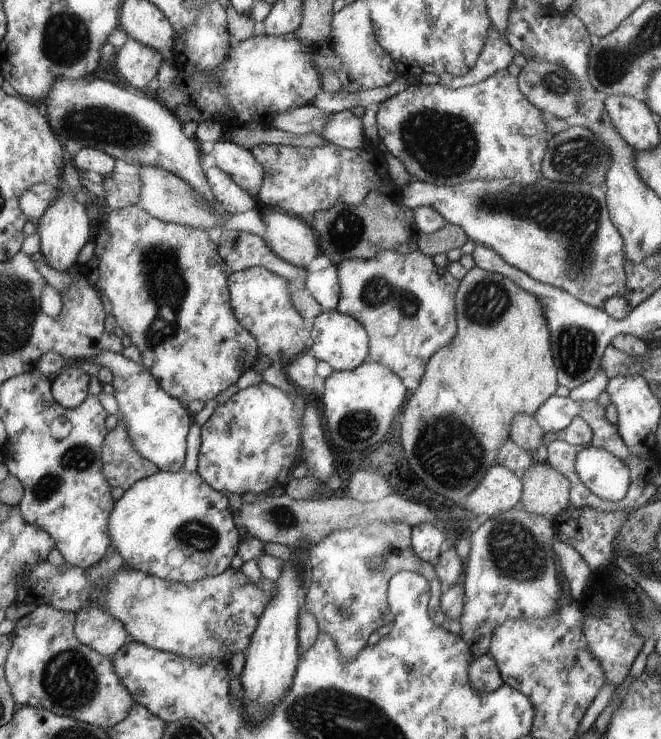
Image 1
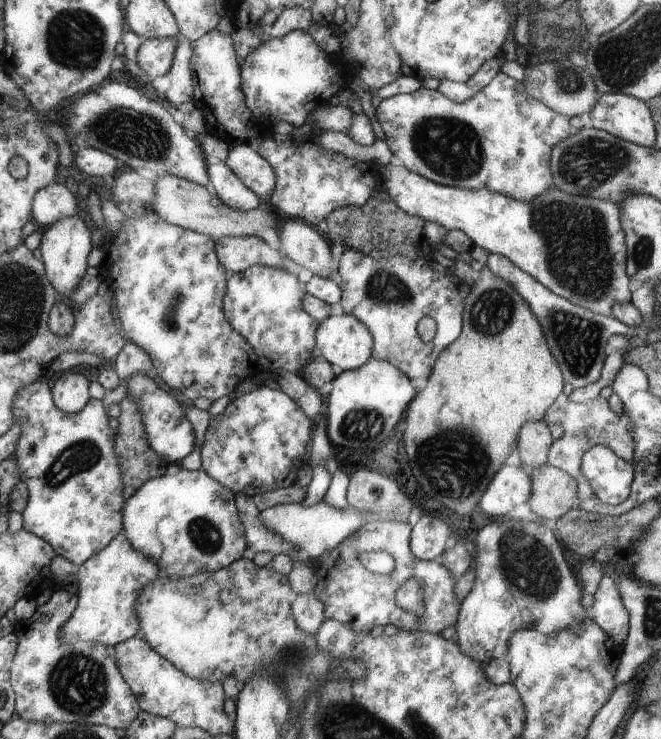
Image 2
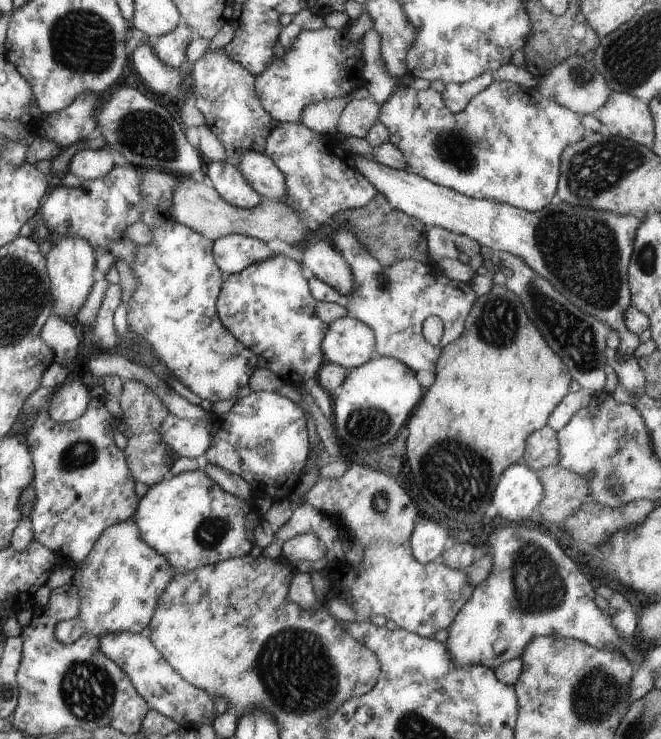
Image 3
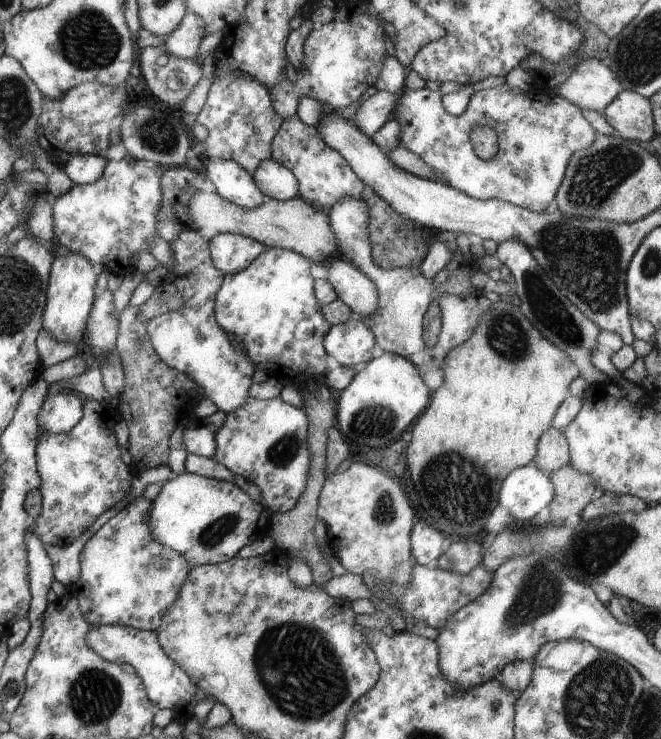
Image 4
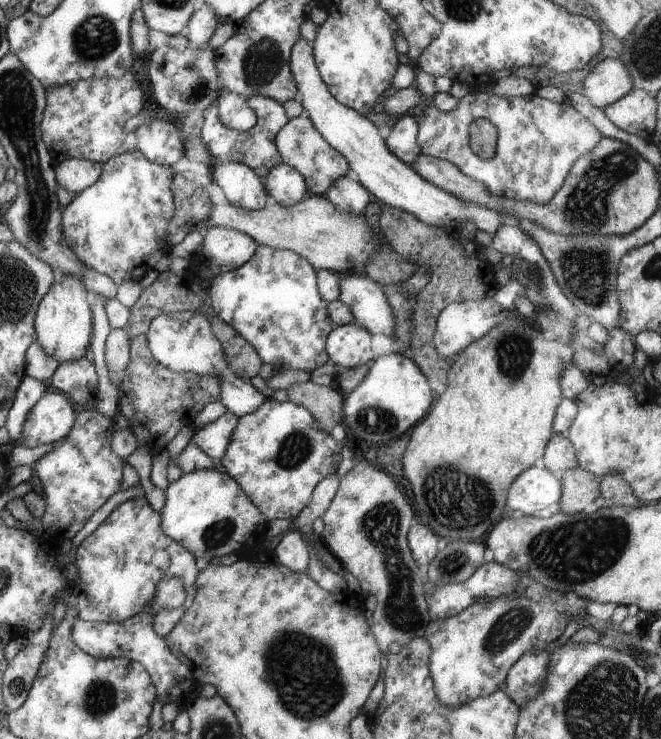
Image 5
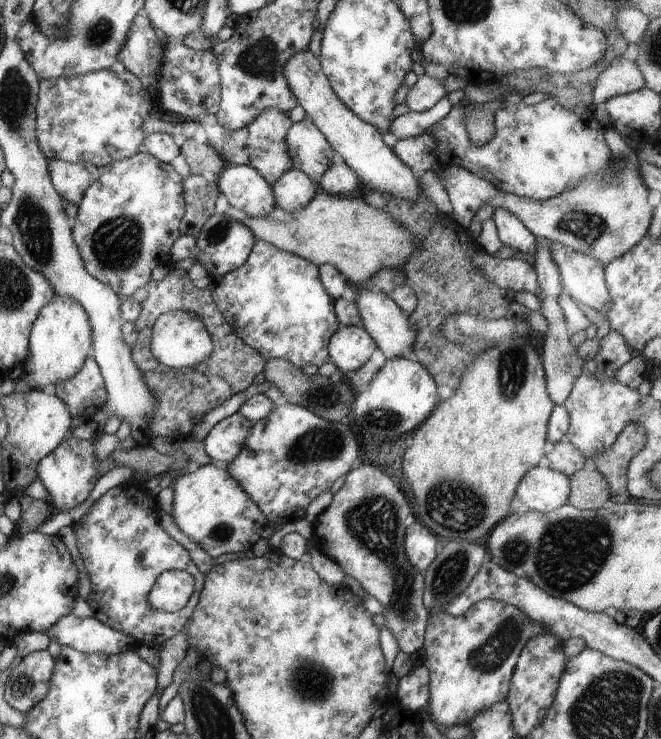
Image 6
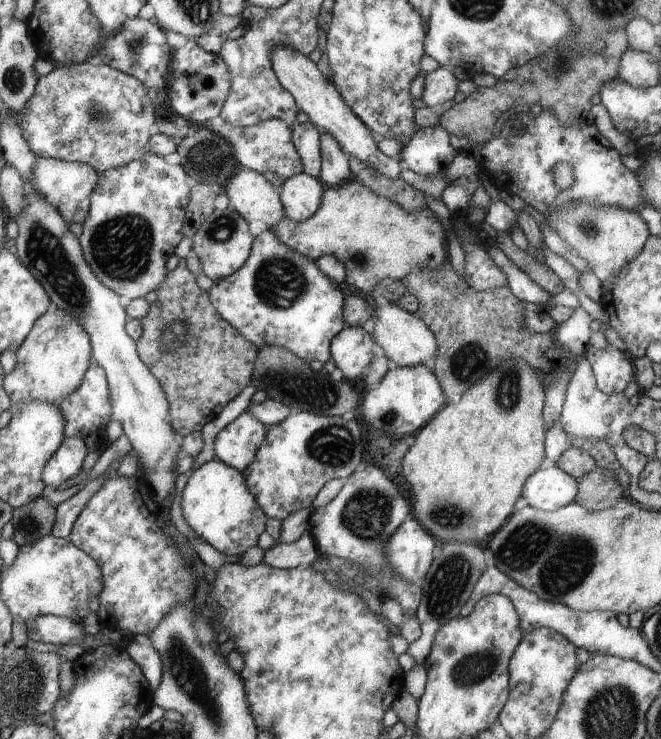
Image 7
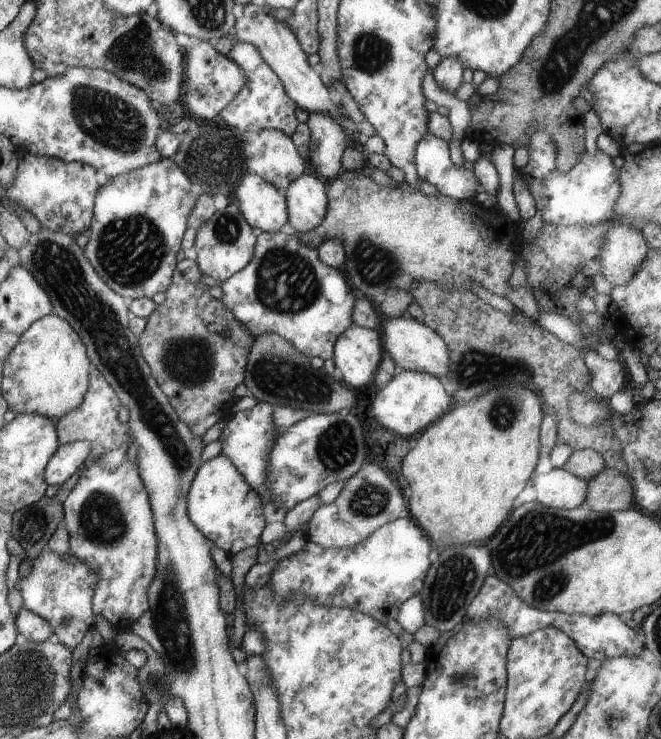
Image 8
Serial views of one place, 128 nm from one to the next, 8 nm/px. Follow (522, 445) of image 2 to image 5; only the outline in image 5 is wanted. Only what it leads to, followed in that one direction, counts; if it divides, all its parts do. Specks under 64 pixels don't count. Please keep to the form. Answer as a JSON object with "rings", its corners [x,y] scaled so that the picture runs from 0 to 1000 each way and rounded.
{"rings":[[[838,587],[820,625],[821,633],[837,639],[840,645],[849,645],[856,636],[874,632],[873,608],[855,587]]]}

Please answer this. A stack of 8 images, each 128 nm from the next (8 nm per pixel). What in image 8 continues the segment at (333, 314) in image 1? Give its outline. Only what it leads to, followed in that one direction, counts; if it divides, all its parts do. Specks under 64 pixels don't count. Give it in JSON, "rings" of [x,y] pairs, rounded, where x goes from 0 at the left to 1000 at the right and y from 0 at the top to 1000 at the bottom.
{"rings":[[[534,438],[510,457],[504,488],[517,503],[517,517],[531,526],[557,522],[578,490],[578,465],[569,447]]]}

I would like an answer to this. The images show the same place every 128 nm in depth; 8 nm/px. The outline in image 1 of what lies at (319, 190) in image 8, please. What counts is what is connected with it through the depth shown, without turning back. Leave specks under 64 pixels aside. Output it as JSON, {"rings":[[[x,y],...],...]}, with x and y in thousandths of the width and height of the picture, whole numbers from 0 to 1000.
{"rings":[[[331,187],[316,208],[327,217],[327,226],[342,233],[363,254],[384,265],[390,263],[399,244],[399,227],[375,200]]]}

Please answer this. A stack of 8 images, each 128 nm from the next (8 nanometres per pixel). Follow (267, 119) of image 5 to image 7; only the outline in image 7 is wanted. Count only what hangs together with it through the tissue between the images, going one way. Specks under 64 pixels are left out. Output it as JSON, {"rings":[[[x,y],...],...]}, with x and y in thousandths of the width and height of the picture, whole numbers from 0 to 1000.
{"rings":[[[325,158],[310,171],[318,173],[316,184],[319,187],[336,184],[351,198],[362,225],[396,234],[402,244],[421,250],[421,254],[442,238],[460,233],[461,225],[457,222],[455,211],[443,194],[443,175],[427,162],[408,161],[380,172],[366,173],[356,172],[333,158]]]}

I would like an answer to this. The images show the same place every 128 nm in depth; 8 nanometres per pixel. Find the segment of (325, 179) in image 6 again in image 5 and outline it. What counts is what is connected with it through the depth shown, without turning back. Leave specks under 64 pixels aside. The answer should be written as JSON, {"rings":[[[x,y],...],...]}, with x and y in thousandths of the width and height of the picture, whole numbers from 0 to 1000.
{"rings":[[[531,235],[505,244],[492,267],[514,287],[523,287],[533,292],[552,292],[558,275],[564,272],[561,263]]]}

